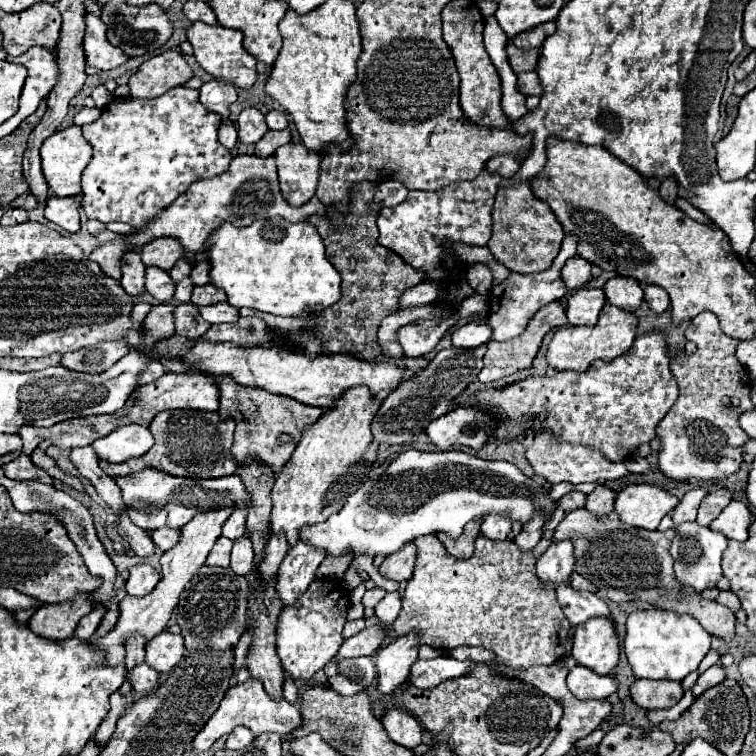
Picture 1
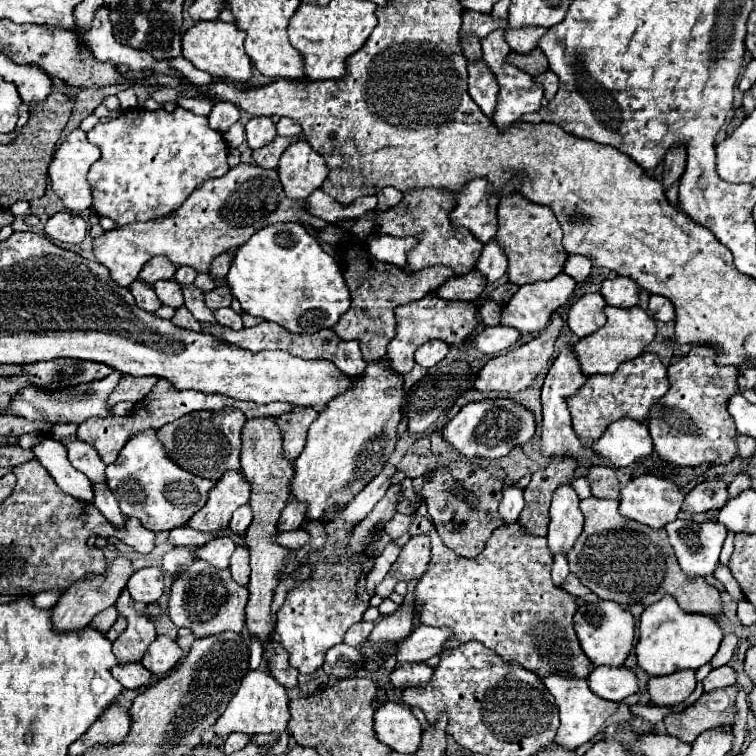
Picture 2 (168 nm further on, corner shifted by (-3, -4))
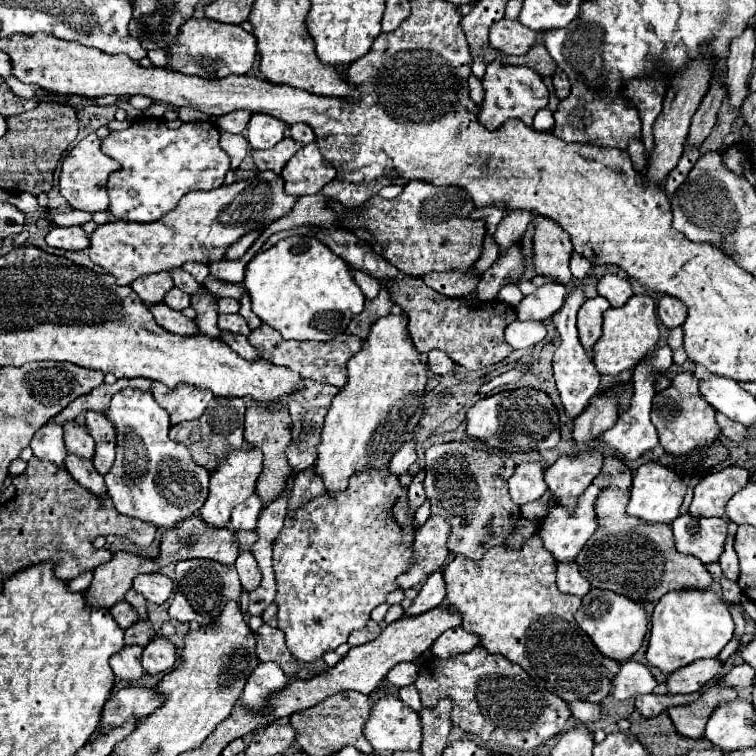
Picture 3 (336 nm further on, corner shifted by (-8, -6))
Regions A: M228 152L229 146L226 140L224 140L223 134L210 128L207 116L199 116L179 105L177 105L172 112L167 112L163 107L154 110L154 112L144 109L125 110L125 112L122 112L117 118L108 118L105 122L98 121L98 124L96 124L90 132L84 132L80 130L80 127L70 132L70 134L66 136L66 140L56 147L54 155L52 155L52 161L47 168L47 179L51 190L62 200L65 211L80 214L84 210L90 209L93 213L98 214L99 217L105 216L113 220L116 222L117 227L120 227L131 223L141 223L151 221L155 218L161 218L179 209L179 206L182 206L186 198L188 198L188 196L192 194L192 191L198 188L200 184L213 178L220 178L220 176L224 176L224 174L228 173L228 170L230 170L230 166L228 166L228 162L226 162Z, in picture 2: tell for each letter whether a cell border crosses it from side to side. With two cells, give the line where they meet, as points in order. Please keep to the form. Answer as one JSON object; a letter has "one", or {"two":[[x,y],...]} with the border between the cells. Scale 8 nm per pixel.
{"A":{"two":[[87,132],[87,139],[100,153],[86,174],[90,186],[90,209]]}}

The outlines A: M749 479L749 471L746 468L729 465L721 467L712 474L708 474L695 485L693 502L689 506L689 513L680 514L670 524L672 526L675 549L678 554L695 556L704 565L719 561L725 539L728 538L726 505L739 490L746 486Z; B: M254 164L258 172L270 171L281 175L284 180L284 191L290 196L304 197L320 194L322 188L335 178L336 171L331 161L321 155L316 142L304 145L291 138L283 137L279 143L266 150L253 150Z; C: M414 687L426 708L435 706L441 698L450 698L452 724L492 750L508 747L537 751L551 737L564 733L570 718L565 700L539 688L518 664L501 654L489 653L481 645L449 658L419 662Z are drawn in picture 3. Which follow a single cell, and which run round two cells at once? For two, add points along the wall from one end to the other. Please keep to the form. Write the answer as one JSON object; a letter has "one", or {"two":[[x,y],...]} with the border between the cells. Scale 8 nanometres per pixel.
{"A":{"two":[[689,513],[696,516],[723,516],[725,518]]},"B":{"two":[[304,145],[284,164],[280,174]]},"C":"one"}

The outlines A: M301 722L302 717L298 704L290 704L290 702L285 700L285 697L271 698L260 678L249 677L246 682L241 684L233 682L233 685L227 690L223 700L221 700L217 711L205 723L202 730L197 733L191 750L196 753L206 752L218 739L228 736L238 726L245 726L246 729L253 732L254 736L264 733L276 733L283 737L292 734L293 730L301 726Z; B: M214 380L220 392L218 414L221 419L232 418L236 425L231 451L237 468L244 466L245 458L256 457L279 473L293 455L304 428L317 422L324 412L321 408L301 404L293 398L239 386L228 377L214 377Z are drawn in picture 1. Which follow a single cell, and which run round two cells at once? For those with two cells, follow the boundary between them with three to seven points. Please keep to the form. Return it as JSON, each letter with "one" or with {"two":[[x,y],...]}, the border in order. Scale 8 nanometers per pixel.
{"A":"one","B":"one"}

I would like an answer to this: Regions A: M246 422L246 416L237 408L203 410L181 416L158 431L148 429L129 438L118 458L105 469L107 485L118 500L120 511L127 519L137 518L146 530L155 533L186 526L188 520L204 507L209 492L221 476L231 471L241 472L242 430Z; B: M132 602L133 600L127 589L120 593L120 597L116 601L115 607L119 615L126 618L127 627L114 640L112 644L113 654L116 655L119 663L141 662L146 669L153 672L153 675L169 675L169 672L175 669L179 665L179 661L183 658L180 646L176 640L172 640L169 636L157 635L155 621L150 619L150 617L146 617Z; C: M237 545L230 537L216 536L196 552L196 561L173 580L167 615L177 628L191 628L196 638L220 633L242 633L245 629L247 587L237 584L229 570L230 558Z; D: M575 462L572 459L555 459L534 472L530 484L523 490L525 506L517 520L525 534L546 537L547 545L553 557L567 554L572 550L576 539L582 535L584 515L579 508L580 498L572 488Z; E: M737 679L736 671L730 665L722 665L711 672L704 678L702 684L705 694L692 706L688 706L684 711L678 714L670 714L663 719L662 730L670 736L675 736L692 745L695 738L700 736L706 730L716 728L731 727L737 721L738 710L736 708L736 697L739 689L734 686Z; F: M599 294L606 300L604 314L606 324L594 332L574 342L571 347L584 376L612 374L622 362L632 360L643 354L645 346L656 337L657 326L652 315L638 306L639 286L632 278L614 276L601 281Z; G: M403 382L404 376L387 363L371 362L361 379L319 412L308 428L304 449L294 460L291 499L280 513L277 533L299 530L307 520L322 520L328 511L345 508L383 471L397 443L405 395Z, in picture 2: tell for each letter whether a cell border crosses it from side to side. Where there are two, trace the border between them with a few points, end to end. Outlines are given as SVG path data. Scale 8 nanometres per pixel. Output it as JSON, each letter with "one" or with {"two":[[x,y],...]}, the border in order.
{"A":{"two":[[156,431],[157,439],[171,459],[190,473],[212,479],[216,482]]},"B":{"two":[[156,634],[144,651],[140,659],[141,661]]},"C":{"two":[[197,559],[201,558],[215,567],[228,569]]},"D":{"two":[[570,483],[561,484],[552,494],[548,506],[549,520],[546,536]]},"E":{"two":[[733,685],[719,688],[705,693]]},"F":{"two":[[606,305],[622,307],[637,305]]},"G":{"two":[[291,499],[294,498],[305,506],[304,521]]}}

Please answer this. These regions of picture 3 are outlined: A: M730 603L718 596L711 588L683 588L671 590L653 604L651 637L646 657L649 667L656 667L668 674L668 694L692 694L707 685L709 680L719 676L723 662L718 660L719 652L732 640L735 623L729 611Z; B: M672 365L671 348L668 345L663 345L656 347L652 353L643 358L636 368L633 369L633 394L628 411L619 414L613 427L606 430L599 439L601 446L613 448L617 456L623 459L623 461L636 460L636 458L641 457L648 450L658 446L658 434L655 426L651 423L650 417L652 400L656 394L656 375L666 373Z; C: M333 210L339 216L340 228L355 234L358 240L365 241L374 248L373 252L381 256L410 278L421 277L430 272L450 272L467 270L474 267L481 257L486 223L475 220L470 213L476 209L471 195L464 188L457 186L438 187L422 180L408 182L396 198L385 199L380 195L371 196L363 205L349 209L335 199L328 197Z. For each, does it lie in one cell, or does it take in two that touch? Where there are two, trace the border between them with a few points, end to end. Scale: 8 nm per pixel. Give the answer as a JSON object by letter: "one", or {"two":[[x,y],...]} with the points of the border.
{"A":{"two":[[716,658],[697,659],[683,667],[679,667],[668,675]]},"B":"one","C":"one"}

